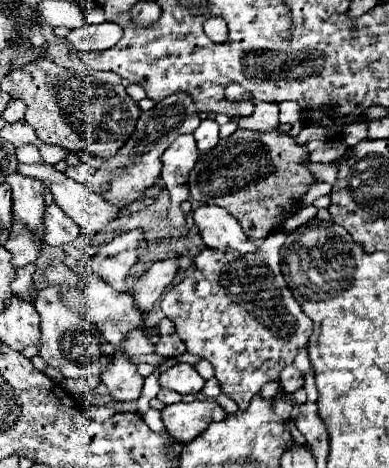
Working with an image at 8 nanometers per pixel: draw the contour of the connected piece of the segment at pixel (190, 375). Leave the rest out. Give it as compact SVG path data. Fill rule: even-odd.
M177 363L175 367L171 367L159 375L159 383L161 383L161 387L177 391L181 395L193 395L203 387L205 381L193 365Z

